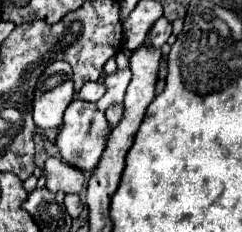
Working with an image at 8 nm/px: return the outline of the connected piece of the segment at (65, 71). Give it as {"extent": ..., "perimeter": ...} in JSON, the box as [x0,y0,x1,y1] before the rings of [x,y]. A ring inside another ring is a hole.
{"extent":[34,61,74,131],"perimeter":[[[54,61],[38,77],[34,91],[34,123],[38,131],[58,129],[62,115],[74,99],[72,69],[66,61]]]}

